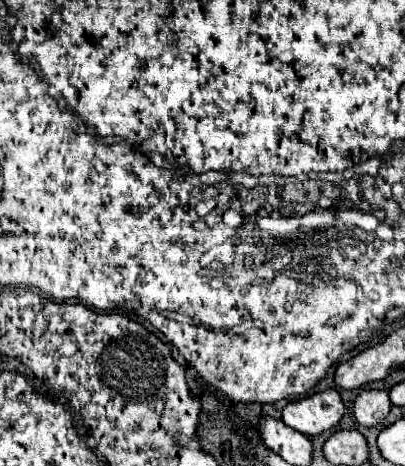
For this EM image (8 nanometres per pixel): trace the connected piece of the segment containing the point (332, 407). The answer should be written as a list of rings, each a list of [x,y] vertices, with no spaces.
[[[335,388],[315,392],[311,396],[289,402],[283,408],[283,422],[305,436],[321,434],[339,424],[345,414],[345,406]]]

